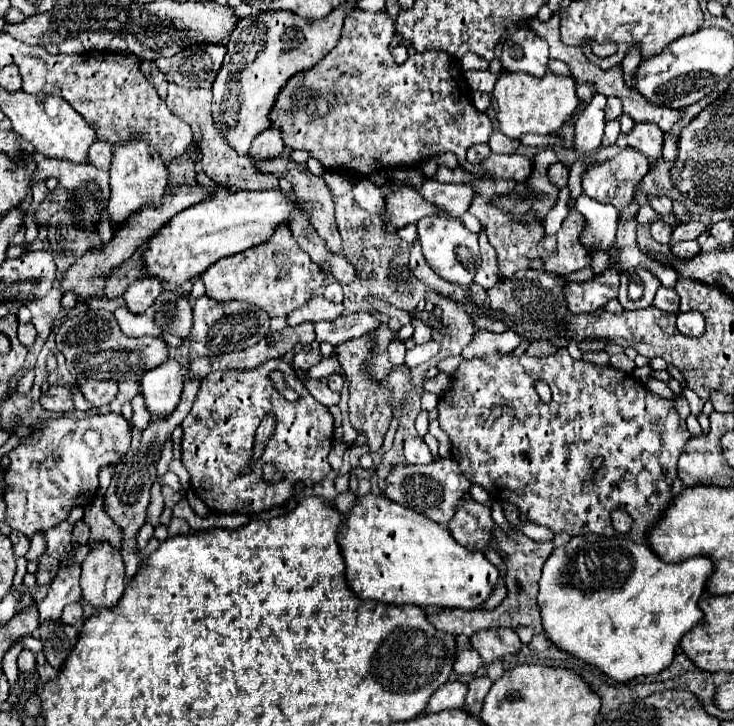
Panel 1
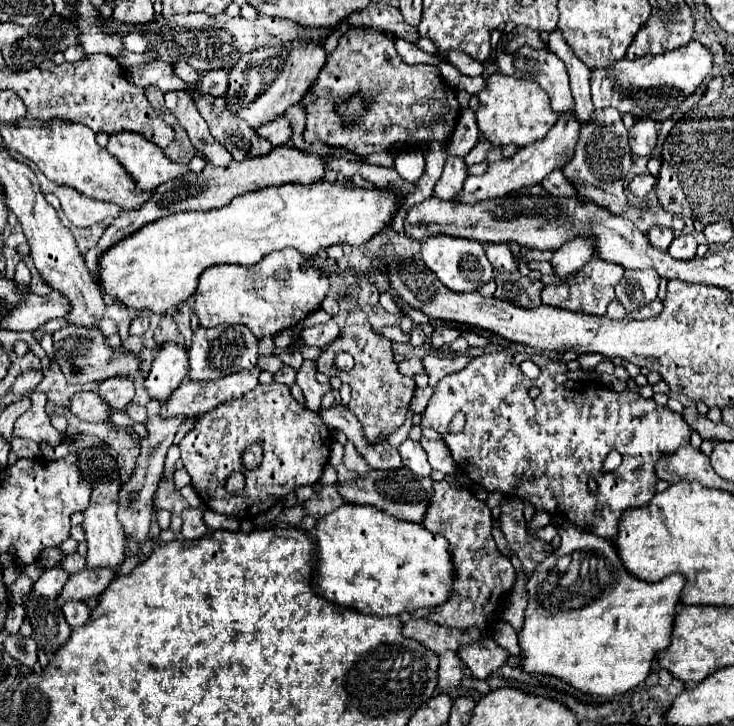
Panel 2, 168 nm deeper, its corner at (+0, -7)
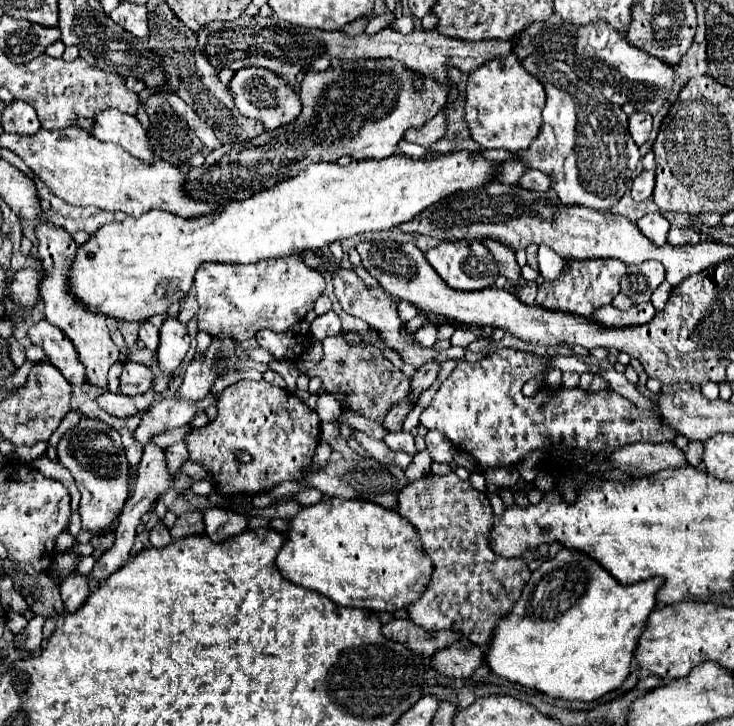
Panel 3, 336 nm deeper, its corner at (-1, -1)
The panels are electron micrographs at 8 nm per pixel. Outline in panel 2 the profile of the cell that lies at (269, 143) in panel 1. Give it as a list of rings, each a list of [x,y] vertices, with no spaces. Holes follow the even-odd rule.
[[[279,118],[275,122],[263,124],[261,128],[257,128],[257,134],[265,140],[269,140],[271,144],[287,144],[291,138],[291,126],[285,118]]]

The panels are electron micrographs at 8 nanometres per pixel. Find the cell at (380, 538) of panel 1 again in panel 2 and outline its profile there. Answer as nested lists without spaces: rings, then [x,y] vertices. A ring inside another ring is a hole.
[[[343,504],[331,514],[319,520],[315,530],[319,546],[319,566],[315,574],[315,590],[329,602],[365,612],[371,616],[393,616],[401,612],[413,612],[419,608],[437,608],[451,598],[455,568],[449,552],[449,544],[443,536],[431,534],[423,524],[409,524],[397,520],[379,508],[369,504]]]

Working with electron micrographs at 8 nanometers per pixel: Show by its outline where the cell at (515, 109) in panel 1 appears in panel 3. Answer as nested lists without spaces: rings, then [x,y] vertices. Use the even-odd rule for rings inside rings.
[[[513,49],[512,54],[494,58],[470,74],[464,92],[464,120],[472,140],[478,142],[480,148],[518,152],[526,150],[526,146],[536,138],[542,124],[540,112],[544,108],[544,100],[544,86],[522,68]]]

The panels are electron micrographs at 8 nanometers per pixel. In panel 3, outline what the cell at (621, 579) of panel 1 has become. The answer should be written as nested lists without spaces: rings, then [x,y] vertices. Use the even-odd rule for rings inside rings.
[[[560,550],[552,562],[542,562],[532,572],[514,610],[494,628],[494,638],[484,652],[484,664],[492,674],[534,688],[552,698],[582,702],[596,700],[606,692],[616,690],[628,678],[638,636],[656,606],[660,584],[660,578],[648,578],[622,586],[590,556],[576,550]]]

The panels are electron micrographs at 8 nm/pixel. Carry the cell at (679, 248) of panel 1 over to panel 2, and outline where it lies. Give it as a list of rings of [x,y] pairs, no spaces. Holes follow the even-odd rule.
[[[677,236],[669,246],[669,254],[675,260],[691,260],[697,252],[697,240],[693,236]]]

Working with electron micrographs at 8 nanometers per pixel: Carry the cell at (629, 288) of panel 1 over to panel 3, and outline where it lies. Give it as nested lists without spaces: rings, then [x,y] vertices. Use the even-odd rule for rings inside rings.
[[[646,260],[638,266],[628,266],[628,272],[622,276],[622,294],[626,294],[634,304],[650,302],[652,292],[664,282],[664,266],[656,260]]]

